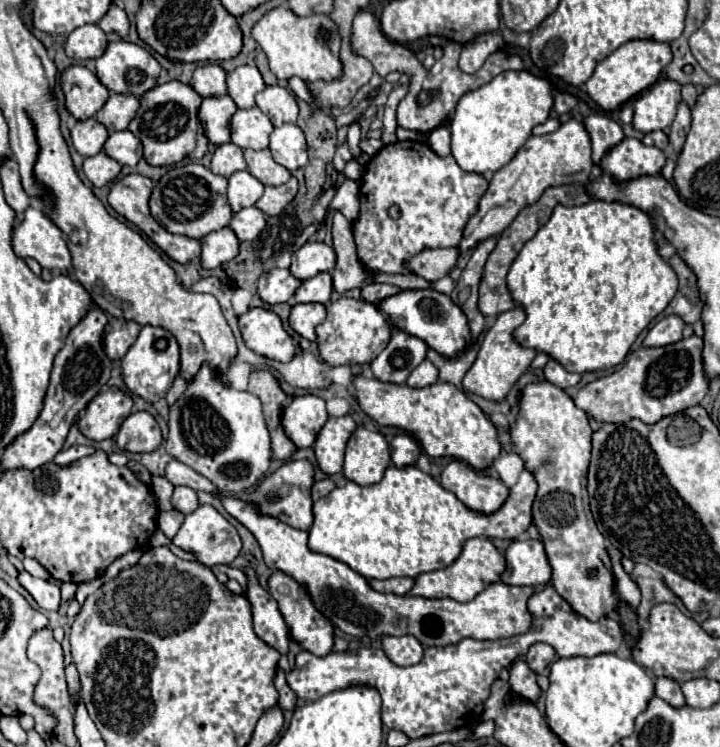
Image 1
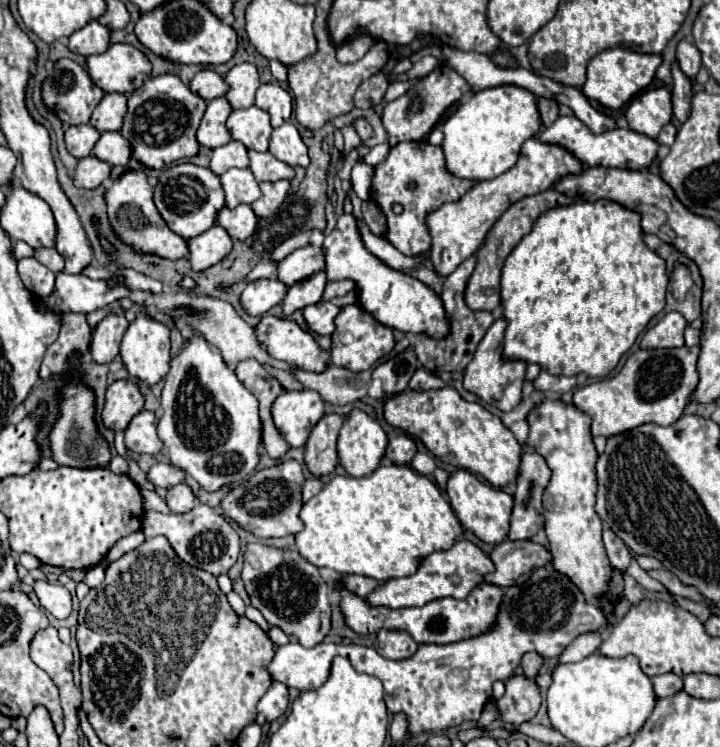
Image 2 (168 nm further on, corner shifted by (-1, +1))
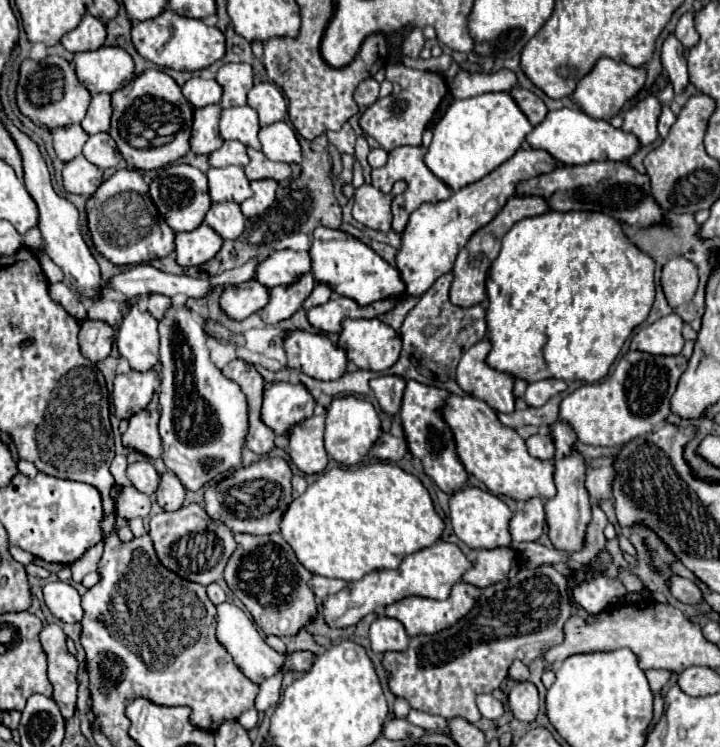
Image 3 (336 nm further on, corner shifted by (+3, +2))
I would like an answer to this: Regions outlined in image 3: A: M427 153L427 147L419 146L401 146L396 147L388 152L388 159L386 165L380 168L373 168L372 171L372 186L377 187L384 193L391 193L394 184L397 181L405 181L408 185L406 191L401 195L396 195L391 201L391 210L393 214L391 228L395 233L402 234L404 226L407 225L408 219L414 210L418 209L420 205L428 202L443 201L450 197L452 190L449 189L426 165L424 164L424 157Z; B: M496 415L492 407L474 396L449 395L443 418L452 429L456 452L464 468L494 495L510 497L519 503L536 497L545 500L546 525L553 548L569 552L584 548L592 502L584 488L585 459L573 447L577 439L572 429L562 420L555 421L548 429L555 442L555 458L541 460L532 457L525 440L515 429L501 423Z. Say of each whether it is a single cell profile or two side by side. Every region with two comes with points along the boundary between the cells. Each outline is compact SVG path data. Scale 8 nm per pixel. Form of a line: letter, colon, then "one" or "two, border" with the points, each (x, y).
A: one
B: two, border (555, 458), (553, 482), (556, 492), (545, 500)

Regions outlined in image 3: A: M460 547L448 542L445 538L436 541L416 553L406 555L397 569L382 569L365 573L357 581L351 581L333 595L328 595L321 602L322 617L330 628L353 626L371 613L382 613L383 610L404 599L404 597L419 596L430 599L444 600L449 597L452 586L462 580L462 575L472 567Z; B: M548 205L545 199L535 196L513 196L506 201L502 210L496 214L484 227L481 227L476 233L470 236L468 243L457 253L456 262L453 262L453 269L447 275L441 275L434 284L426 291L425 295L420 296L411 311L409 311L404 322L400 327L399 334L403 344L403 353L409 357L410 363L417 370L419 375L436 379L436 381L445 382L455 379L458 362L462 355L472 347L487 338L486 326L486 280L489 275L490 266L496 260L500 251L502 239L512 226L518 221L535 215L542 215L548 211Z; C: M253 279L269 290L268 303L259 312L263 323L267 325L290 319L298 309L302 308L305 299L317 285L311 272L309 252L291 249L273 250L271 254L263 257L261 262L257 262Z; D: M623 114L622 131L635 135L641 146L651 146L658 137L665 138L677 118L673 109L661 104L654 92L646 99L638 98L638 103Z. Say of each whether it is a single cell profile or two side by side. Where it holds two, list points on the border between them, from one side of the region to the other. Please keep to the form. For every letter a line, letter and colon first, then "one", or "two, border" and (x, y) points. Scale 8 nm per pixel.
A: one
B: two, border (451, 272), (452, 280), (448, 286), (448, 299), (453, 304), (464, 307), (483, 305)
C: two, border (310, 272), (302, 274), (288, 284), (273, 286), (268, 289)
D: two, border (662, 104), (656, 124), (659, 136)

